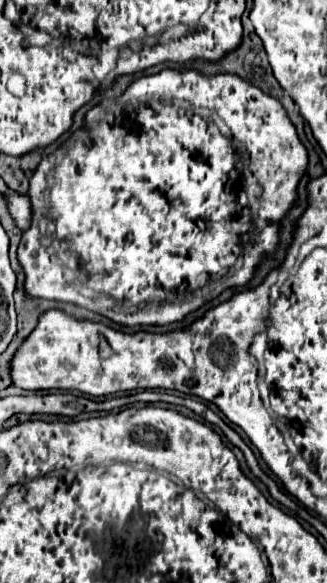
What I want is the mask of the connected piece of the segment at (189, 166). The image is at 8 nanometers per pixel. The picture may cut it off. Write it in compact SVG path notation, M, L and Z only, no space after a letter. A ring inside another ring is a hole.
M162 70L154 76L142 76L138 80L134 80L126 92L120 98L104 98L98 106L92 108L96 124L88 130L86 136L82 136L82 142L78 146L64 146L66 152L60 158L60 154L50 154L44 162L40 162L40 166L34 170L32 178L30 178L30 188L28 188L28 198L32 204L32 224L28 230L24 230L22 240L18 244L18 262L24 270L24 290L30 298L44 298L44 300L56 300L56 302L72 302L80 308L98 312L102 316L106 316L108 320L120 324L120 326L166 326L172 322L182 322L190 312L198 310L204 302L216 298L222 290L226 290L228 286L244 286L250 282L250 272L256 270L256 266L262 262L264 256L274 256L276 246L280 242L280 230L278 224L280 220L296 206L298 202L298 182L306 172L308 166L308 152L304 148L304 144L298 138L298 132L294 128L294 124L288 120L286 110L282 108L282 104L264 94L260 88L256 88L254 84L242 80L240 76L234 74L216 74L216 76L206 76L198 70ZM212 116L220 116L226 126L230 128L230 136L222 136L220 128L216 126ZM234 140L242 142L248 148L248 156L250 156L250 172L258 178L264 194L260 198L260 218L266 222L264 230L260 234L254 232L252 228L252 212L248 208L248 196L246 196L246 184L240 182L238 176L232 176L232 172L236 172L234 166ZM48 178L54 178L54 184L48 184ZM66 248L74 254L76 264L66 262ZM210 284L224 284L224 286L216 286L210 288Z

